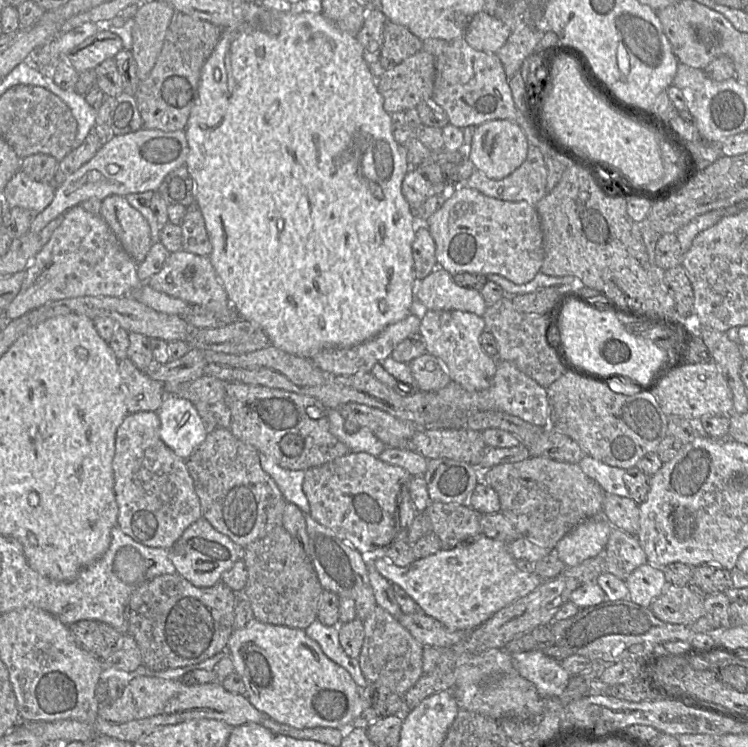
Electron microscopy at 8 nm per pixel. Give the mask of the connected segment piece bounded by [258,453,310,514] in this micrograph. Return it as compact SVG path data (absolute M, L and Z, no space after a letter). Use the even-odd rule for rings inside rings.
M263 453L258 455L262 469L274 480L284 499L298 506L305 514L309 514L309 502L302 488L305 471L285 469L269 456Z

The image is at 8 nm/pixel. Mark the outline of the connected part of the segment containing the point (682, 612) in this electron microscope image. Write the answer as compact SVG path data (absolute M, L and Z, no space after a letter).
M667 585L649 609L663 622L690 624L705 616L703 599L689 586Z

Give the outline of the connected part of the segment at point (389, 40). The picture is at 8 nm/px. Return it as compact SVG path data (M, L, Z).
M387 21L383 29L380 64L384 70L391 69L406 58L422 50L422 43L406 27Z

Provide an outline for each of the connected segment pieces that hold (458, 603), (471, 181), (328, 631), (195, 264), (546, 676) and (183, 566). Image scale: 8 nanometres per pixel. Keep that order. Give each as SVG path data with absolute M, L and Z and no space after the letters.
M480 534L452 549L441 549L400 567L379 555L371 558L376 570L399 585L421 607L450 631L472 631L502 608L533 592L543 580L520 571L506 542Z
M528 143L525 161L513 173L501 180L489 179L476 170L459 186L476 189L485 196L509 201L526 201L532 207L546 195L547 168L539 150Z
M316 618L304 630L330 660L349 672L360 689L367 686L368 683L361 672L359 660L349 657L340 645L338 626L325 626Z
M185 250L170 253L162 269L146 283L154 290L181 299L189 305L200 305L206 308L214 313L223 326L239 318L208 256L200 256Z
M542 650L512 654L512 658L514 668L535 685L542 698L561 695L569 683L570 674L558 660L545 655Z
M202 516L184 530L170 549L170 559L176 572L197 587L210 587L220 582L223 572L239 558L241 549Z

